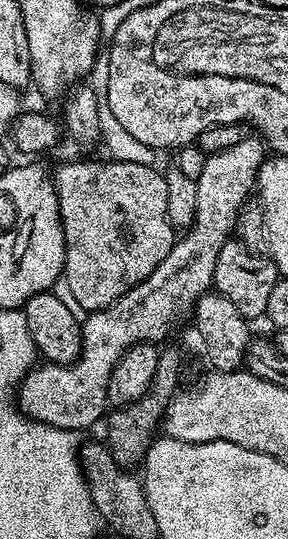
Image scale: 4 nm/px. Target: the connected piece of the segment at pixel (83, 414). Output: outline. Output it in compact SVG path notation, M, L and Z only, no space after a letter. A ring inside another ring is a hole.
M247 135L243 143L235 143L235 147L227 147L227 151L208 154L203 171L197 180L197 198L199 204L195 207L193 226L184 230L174 240L171 251L167 251L167 259L143 279L127 295L115 299L102 309L96 309L88 314L81 322L81 354L70 365L55 365L41 363L32 368L27 376L21 380L19 386L19 409L32 421L38 421L51 427L82 431L89 429L97 420L104 418L107 413L107 394L111 371L115 371L115 363L119 363L121 356L131 347L144 341L161 343L161 340L177 325L180 317L189 317L197 300L213 289L215 275L215 259L219 259L219 251L223 243L227 243L234 236L237 227L237 216L250 200L257 184L257 173L267 159L267 146L260 136Z

